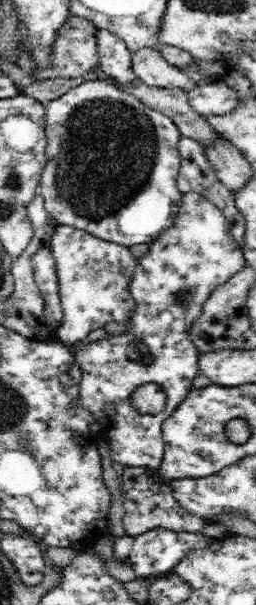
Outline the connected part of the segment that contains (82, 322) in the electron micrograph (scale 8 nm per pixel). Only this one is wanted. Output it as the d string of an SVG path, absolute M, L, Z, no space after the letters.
M58 225L49 248L56 261L63 308L63 319L55 329L59 342L65 345L75 343L110 321L124 324L131 317L135 302L128 289L138 260L127 246L96 238L71 226Z

